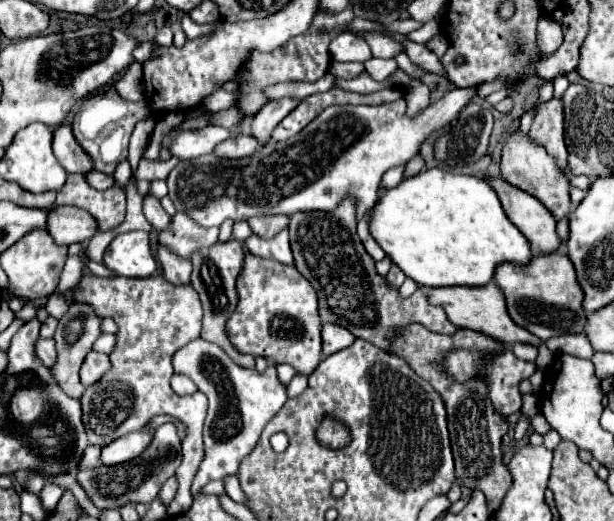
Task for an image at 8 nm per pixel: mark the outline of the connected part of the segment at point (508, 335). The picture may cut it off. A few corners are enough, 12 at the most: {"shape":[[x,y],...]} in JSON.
{"shape":[[422,287],[456,327],[490,335],[524,361],[542,341],[510,319],[504,293]]}

